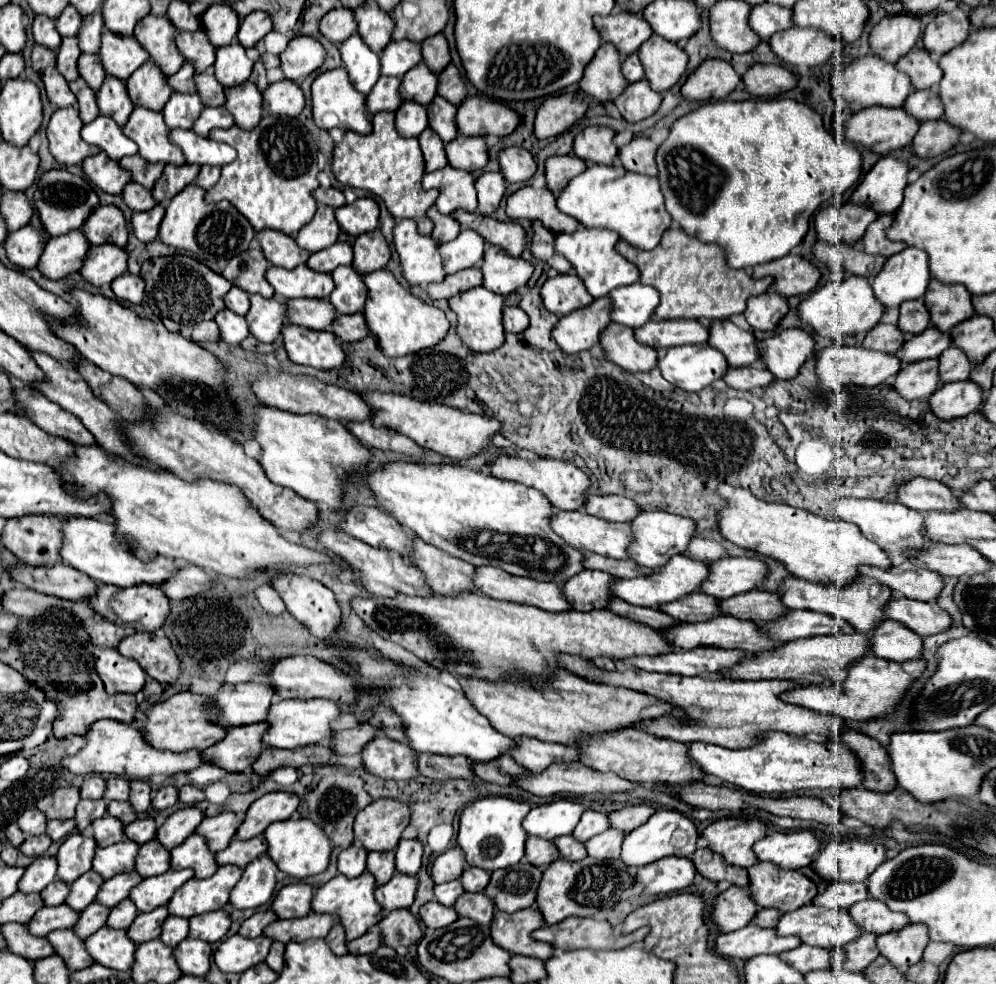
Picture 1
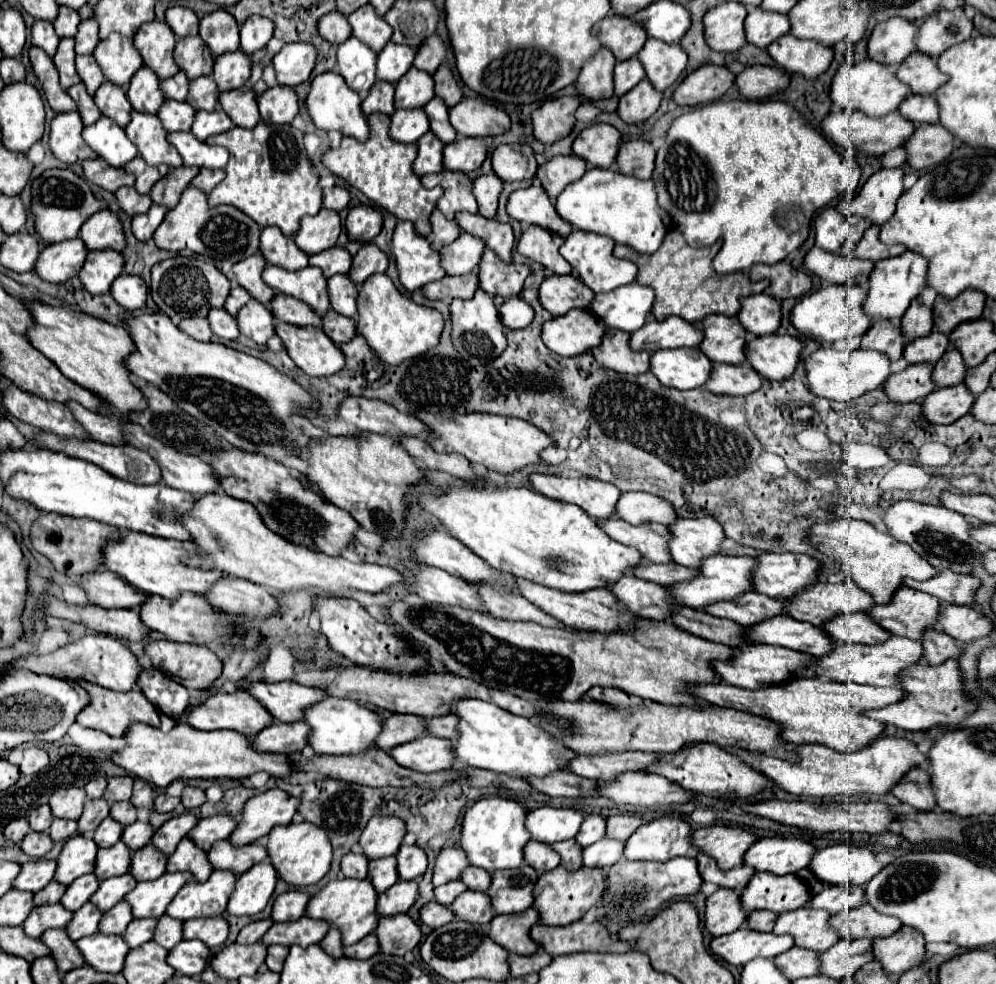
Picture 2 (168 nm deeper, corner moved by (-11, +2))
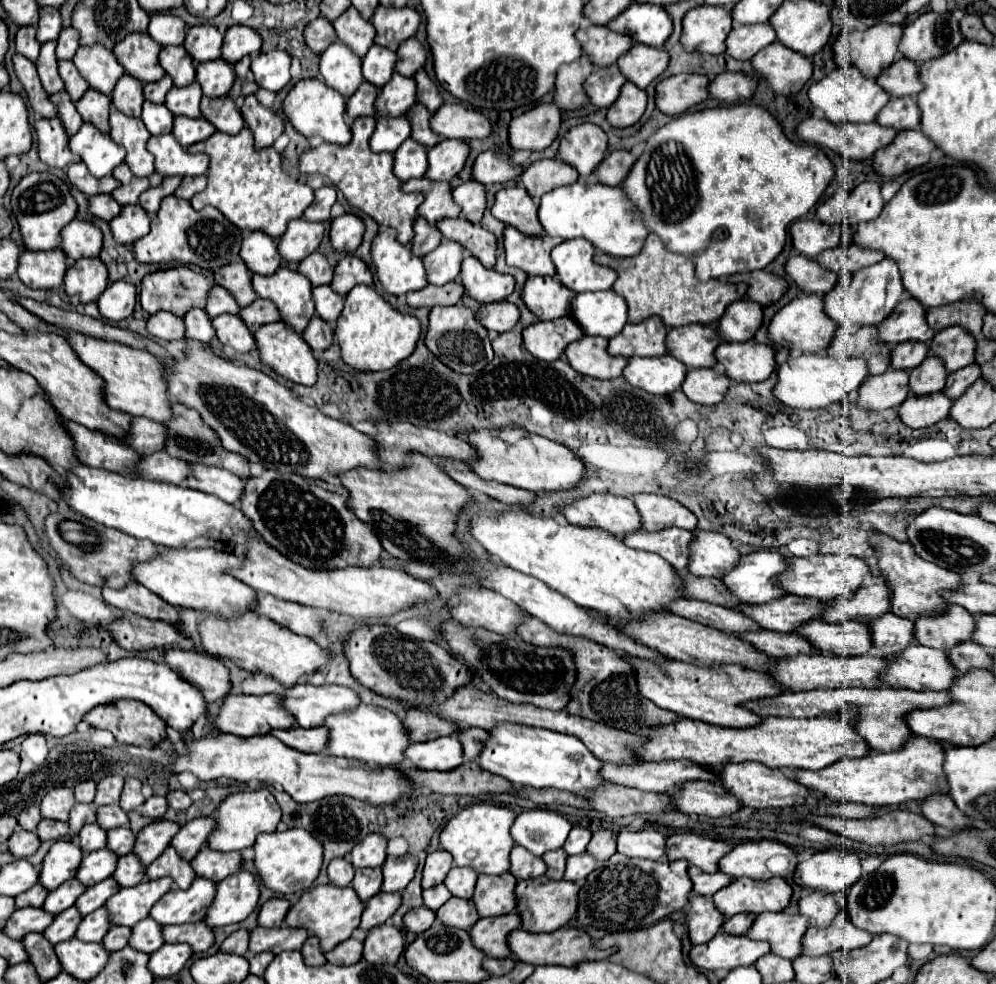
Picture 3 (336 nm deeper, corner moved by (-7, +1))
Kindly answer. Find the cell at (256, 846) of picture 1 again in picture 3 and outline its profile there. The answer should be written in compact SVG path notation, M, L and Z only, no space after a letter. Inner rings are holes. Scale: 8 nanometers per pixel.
M203 847L197 857L191 861L195 873L199 877L205 879L213 879L213 881L223 881L227 875L235 873L237 869L241 869L243 865L243 857L237 851L231 853L221 853L221 851L213 851L209 847Z

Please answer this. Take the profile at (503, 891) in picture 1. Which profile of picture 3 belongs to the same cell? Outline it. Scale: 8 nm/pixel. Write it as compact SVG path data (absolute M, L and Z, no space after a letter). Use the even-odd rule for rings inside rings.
M509 871L497 877L491 875L479 875L473 901L477 905L477 911L481 917L495 917L495 915L507 915L515 911L517 897L515 897L515 875Z

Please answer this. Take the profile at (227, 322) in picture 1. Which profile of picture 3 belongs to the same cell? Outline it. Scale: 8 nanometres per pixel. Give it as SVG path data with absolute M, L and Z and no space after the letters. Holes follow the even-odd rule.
M191 309L185 317L187 337L209 343L215 337L215 327L211 327L211 317L203 309Z

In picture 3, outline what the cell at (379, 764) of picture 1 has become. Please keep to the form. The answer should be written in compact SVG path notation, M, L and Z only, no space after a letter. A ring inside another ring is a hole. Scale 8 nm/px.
M455 735L439 737L425 743L411 743L403 755L423 771L451 771L463 763L463 749Z

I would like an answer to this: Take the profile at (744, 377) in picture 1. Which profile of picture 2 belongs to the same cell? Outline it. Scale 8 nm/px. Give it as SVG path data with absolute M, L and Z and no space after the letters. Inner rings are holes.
M713 364L709 380L705 388L713 394L727 394L727 396L747 396L761 386L759 374L743 364Z

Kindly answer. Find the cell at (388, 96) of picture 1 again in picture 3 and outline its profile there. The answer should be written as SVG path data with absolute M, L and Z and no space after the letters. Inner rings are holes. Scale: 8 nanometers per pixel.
M363 83L353 97L349 97L347 101L347 115L349 119L357 119L363 115L371 115L375 117L375 99L379 95L379 89L371 83Z

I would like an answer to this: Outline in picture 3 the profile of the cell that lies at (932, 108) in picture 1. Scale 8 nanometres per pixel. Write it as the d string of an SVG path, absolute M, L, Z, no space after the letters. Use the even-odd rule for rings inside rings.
M899 97L891 99L887 107L877 115L877 123L895 129L919 129L921 125L921 111L913 97Z

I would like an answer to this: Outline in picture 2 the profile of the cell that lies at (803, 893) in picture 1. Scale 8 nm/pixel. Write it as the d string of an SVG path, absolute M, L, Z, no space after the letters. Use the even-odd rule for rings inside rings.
M755 872L745 890L741 892L741 906L747 912L771 910L775 914L797 910L811 898L807 886L793 876L773 876Z

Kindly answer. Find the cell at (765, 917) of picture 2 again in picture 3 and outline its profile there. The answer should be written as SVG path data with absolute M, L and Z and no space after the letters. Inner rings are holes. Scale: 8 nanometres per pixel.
M739 913L739 915L733 915L729 919L725 919L721 931L725 933L731 933L731 935L747 935L747 931L751 929L751 923L755 921L757 915L751 915L751 913Z

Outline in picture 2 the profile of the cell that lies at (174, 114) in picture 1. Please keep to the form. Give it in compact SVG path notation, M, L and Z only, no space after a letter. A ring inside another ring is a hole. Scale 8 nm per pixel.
M163 102L163 106L157 112L163 128L167 132L177 132L177 130L189 130L191 122L195 118L195 110L187 102Z

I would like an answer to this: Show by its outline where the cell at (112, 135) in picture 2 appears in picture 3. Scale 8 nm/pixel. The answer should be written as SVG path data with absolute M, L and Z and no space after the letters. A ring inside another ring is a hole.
M91 123L81 125L81 129L69 139L69 147L85 161L89 173L95 177L113 173L113 169L123 163L123 155L127 153L111 139L111 135L101 133L91 127Z

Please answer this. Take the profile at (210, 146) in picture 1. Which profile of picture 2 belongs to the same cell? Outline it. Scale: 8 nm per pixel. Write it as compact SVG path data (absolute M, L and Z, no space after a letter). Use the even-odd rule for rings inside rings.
M171 132L167 134L167 142L175 146L185 166L215 170L225 168L229 160L229 152L223 146L209 146L205 142L199 142L191 132Z

